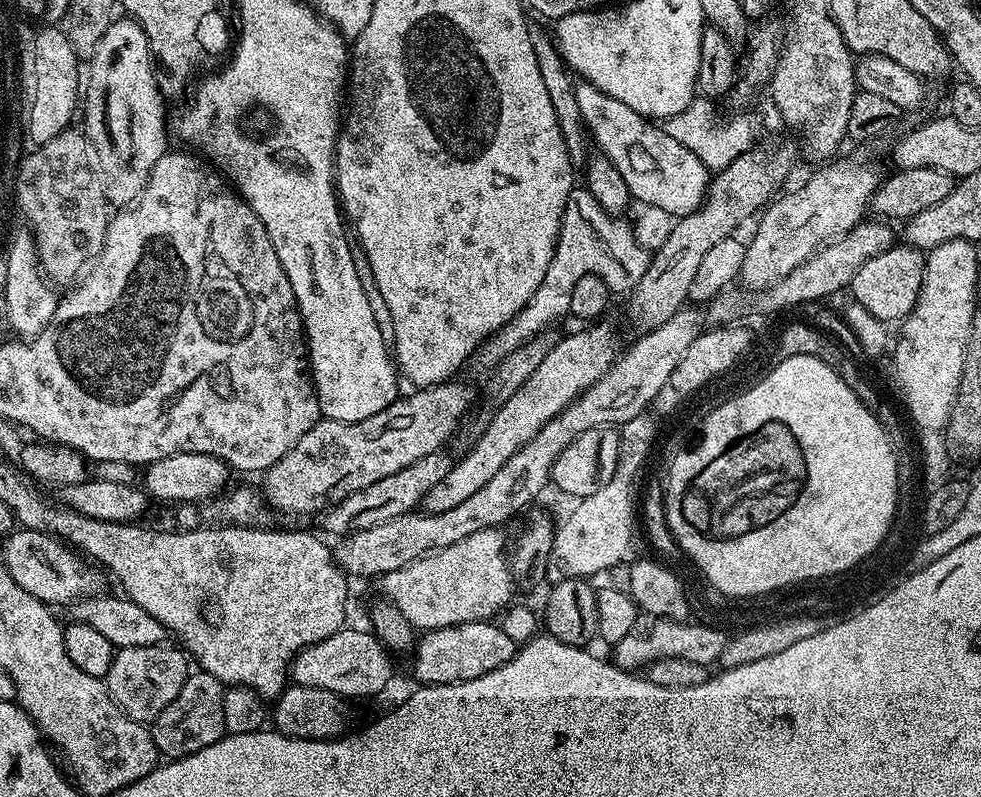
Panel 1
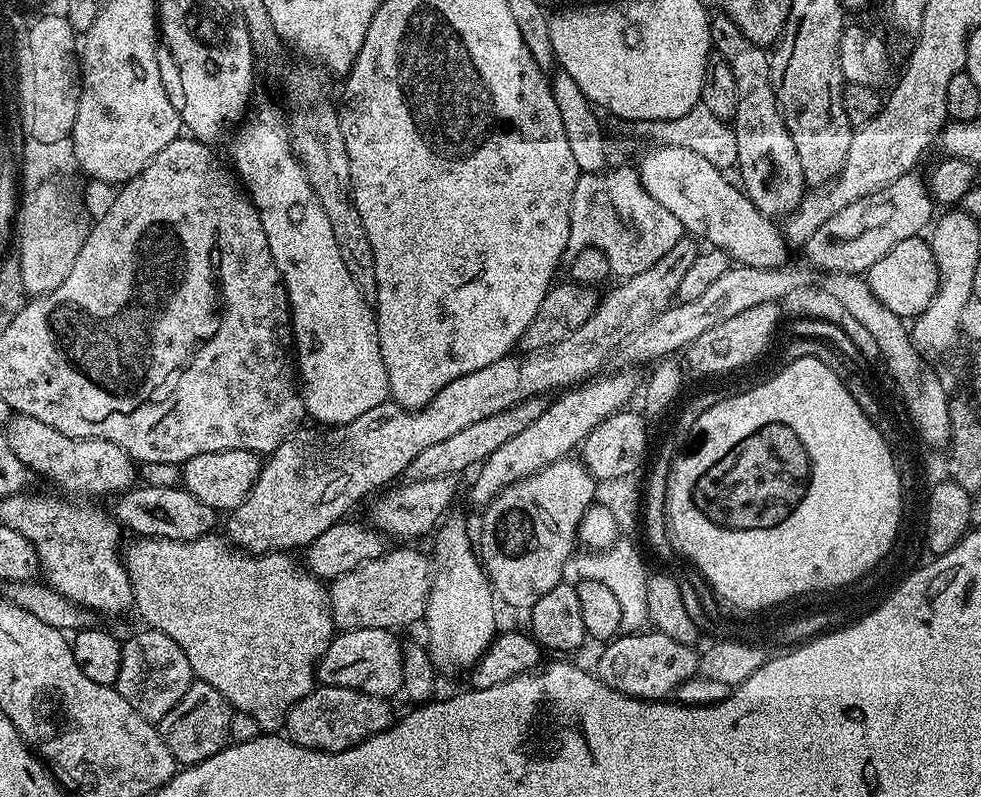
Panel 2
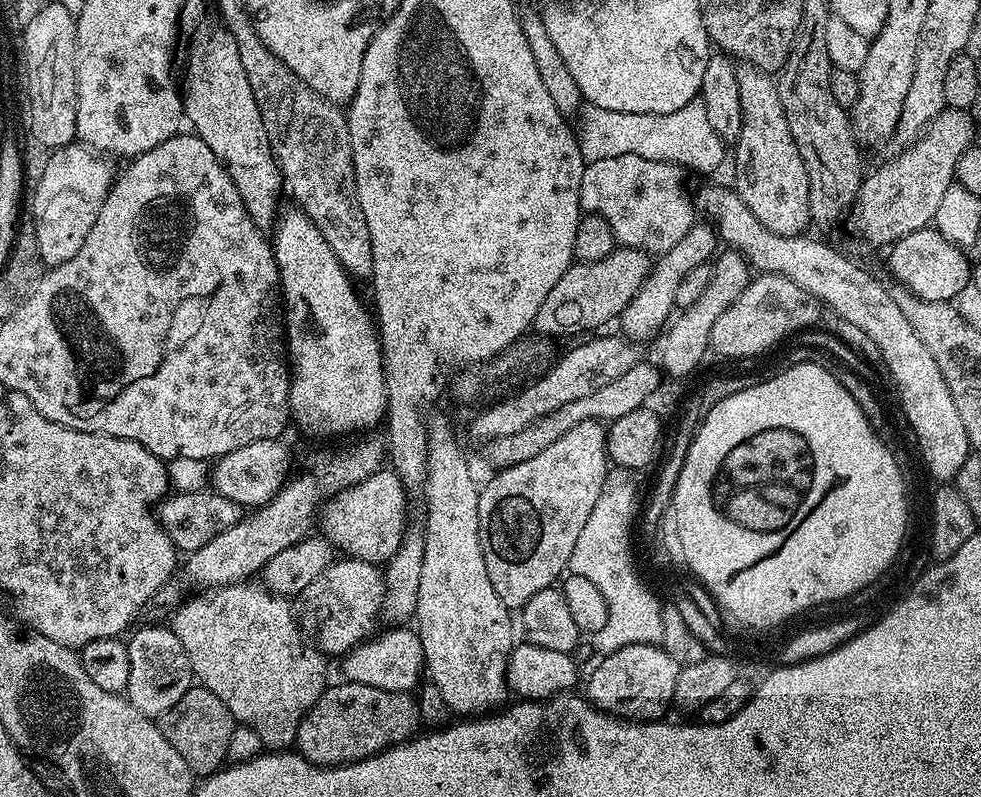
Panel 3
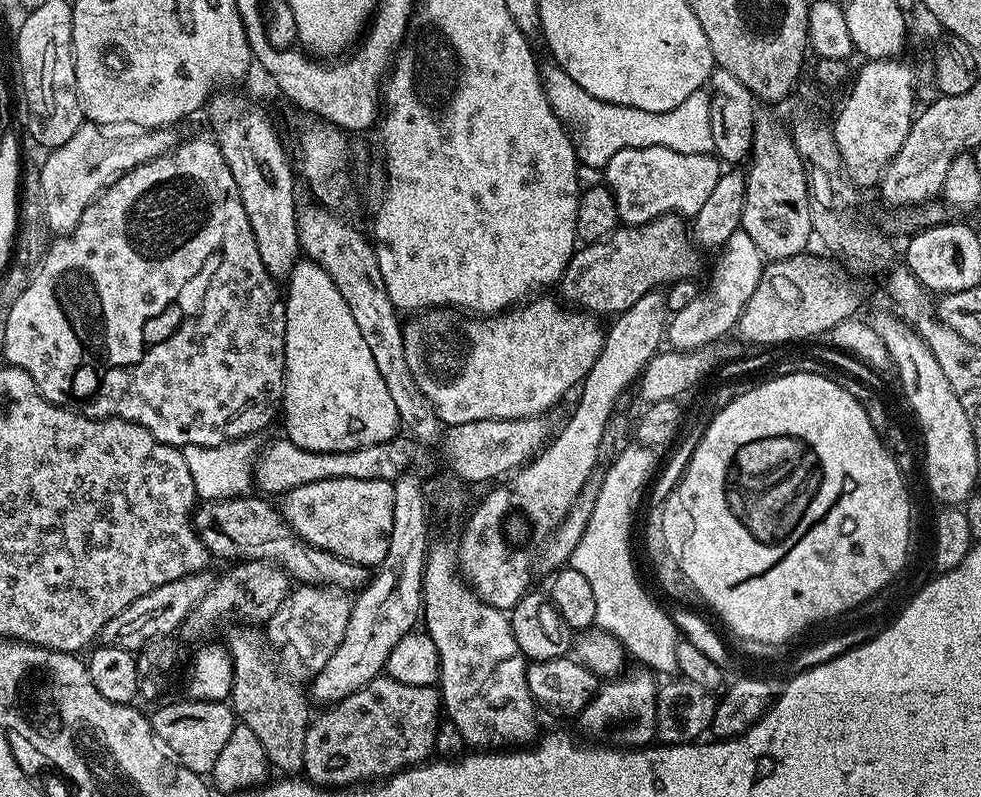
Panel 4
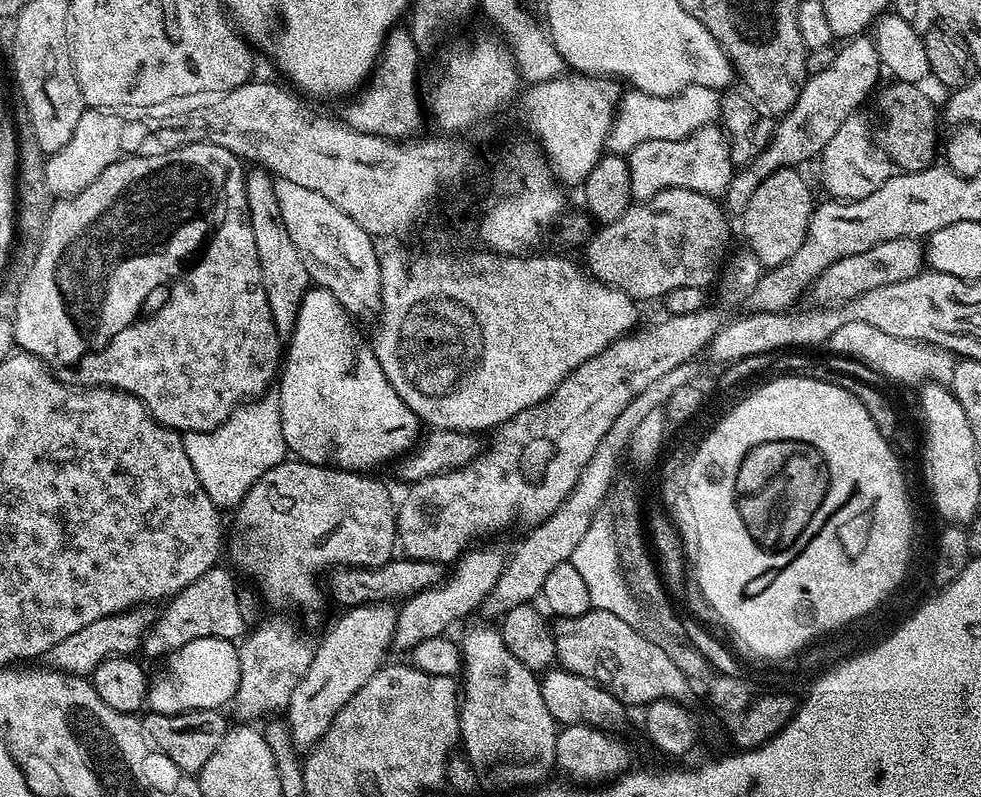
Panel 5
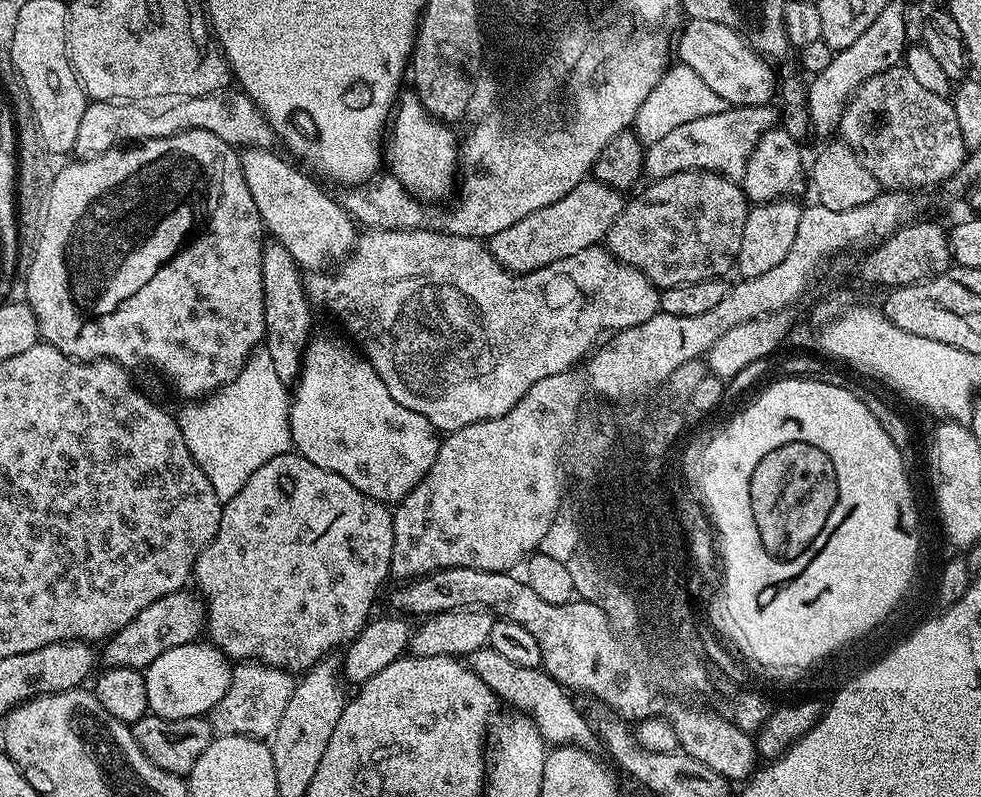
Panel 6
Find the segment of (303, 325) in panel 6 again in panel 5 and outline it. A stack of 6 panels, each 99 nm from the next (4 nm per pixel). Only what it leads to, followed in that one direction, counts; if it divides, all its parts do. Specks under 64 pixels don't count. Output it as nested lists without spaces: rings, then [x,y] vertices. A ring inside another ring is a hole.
[[[260,166],[253,167],[244,177],[246,186],[246,206],[250,218],[250,230],[254,230],[254,246],[258,249],[258,262],[262,270],[262,286],[274,318],[274,326],[281,338],[291,337],[302,298],[310,287],[306,262],[298,254],[298,246],[286,231],[286,222],[282,222],[282,210],[278,210],[276,180],[271,172]]]

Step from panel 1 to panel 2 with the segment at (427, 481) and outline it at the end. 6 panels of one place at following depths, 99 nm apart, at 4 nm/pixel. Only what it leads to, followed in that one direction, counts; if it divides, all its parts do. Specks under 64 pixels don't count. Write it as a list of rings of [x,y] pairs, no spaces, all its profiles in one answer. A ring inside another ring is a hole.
[[[532,396],[528,400],[523,400],[521,404],[516,404],[513,408],[502,410],[498,414],[490,414],[490,418],[482,418],[482,422],[474,422],[474,426],[466,426],[466,430],[458,430],[458,434],[453,434],[450,438],[445,438],[443,442],[434,442],[434,446],[426,446],[414,462],[410,462],[406,473],[408,480],[433,480],[439,476],[452,476],[456,472],[464,472],[467,468],[475,469],[484,463],[485,458],[494,454],[498,446],[503,446],[505,442],[510,442],[514,434],[522,434],[534,418],[542,414],[546,407],[544,396]]]

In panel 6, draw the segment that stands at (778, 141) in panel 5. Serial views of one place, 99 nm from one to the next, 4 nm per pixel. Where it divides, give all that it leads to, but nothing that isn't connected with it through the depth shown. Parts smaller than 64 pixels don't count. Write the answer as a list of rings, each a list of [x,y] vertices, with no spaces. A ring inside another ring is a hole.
[[[884,9],[878,20],[871,20],[866,30],[858,36],[853,45],[839,49],[832,57],[829,66],[823,68],[806,88],[806,102],[809,109],[811,129],[826,134],[839,125],[843,107],[855,95],[857,89],[874,74],[895,67],[906,50],[905,24],[898,18],[897,11]]]

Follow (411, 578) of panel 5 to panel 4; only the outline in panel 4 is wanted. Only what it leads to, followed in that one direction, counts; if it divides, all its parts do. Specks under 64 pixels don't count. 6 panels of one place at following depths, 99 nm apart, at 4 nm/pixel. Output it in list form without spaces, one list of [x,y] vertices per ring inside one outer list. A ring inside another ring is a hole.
[[[260,494],[252,495],[236,496],[233,500],[206,500],[193,511],[192,525],[196,527],[198,538],[203,542],[204,548],[209,554],[213,557],[221,556],[224,560],[232,560],[228,562],[269,560],[271,564],[276,564],[283,568],[289,577],[300,586],[317,584],[323,588],[336,588],[339,592],[356,594],[359,593],[360,589],[368,585],[370,572],[365,565],[345,560],[343,556],[337,556],[336,553],[328,551],[327,548],[319,548],[313,544],[306,543],[302,537],[293,532],[281,509],[277,505],[275,508],[268,501],[271,499],[265,498]]]

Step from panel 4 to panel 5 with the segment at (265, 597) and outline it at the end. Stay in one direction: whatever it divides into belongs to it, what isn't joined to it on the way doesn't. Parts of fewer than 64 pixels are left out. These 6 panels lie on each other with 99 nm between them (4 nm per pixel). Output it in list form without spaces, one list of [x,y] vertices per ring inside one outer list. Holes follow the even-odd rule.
[[[223,566],[206,570],[202,578],[194,578],[190,586],[186,586],[171,597],[163,608],[144,638],[143,655],[165,658],[196,638],[222,638],[236,642],[250,628],[248,612],[244,609],[244,596],[240,593],[240,584]]]

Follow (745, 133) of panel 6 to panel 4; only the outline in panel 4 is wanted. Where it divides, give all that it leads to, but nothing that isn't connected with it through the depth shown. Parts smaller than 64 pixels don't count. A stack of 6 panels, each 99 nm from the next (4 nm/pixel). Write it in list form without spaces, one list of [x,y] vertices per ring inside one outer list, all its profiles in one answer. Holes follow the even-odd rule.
[[[666,146],[618,150],[602,169],[603,183],[612,192],[625,225],[648,224],[659,216],[673,214],[691,218],[702,210],[706,197],[714,190],[722,171],[719,163],[721,161],[712,152],[678,154],[678,150],[666,150]]]

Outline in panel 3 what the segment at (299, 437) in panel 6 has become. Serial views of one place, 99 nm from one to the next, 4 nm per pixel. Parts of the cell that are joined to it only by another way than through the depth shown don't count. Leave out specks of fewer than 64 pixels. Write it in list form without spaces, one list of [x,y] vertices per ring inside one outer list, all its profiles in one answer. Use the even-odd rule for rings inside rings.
[[[292,206],[290,210],[281,211],[278,223],[275,225],[276,240],[274,236],[274,251],[276,253],[276,265],[280,271],[280,287],[282,289],[282,304],[286,309],[286,352],[290,357],[290,383],[288,386],[288,407],[291,419],[304,432],[312,436],[340,436],[343,432],[360,432],[363,428],[372,428],[376,423],[385,419],[388,411],[388,391],[384,385],[384,356],[380,352],[380,337],[374,316],[371,311],[364,309],[360,296],[356,293],[353,277],[345,272],[344,267],[338,262],[334,250],[330,250],[330,242],[322,238],[318,226],[306,213]]]

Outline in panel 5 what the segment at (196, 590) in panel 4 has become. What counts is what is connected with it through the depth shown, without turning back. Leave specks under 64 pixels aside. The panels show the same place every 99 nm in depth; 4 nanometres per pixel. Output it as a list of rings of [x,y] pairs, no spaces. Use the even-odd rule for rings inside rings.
[[[142,604],[139,608],[131,608],[129,612],[119,612],[106,618],[98,618],[98,622],[90,622],[90,626],[82,626],[78,634],[70,634],[70,638],[62,638],[58,646],[54,646],[46,654],[47,667],[57,672],[71,672],[73,676],[91,677],[92,671],[106,658],[111,656],[132,656],[141,651],[145,636],[152,629],[158,615],[152,604]]]

